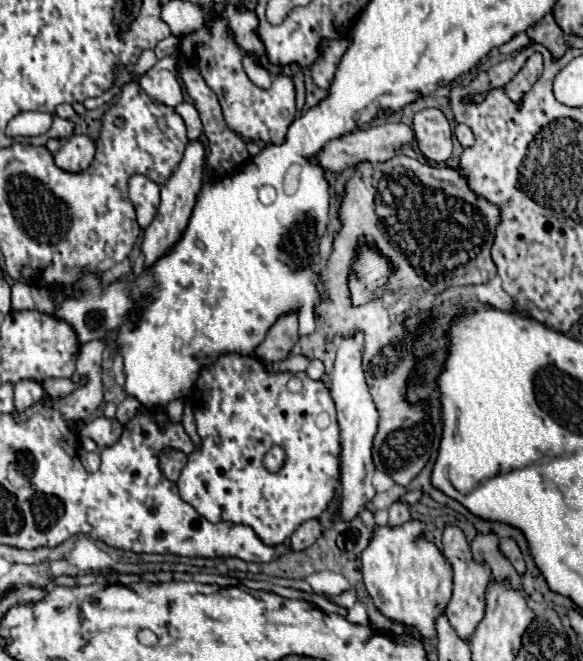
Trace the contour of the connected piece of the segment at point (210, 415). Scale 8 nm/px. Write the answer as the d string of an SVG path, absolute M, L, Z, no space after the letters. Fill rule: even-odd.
M222 354L208 366L202 366L200 376L194 382L194 414L202 448L188 456L188 464L176 484L182 500L194 506L206 520L246 524L264 544L278 546L284 544L302 522L318 518L334 500L338 488L340 430L330 392L320 380L310 380L306 372L268 374L256 358ZM292 376L302 380L300 392L288 390L286 384ZM274 444L286 450L286 462L282 470L268 472L262 458Z

